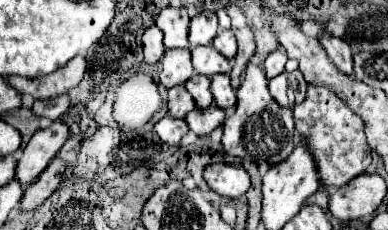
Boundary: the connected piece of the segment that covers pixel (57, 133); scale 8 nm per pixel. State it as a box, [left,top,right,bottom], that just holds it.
[16,121,68,187]

